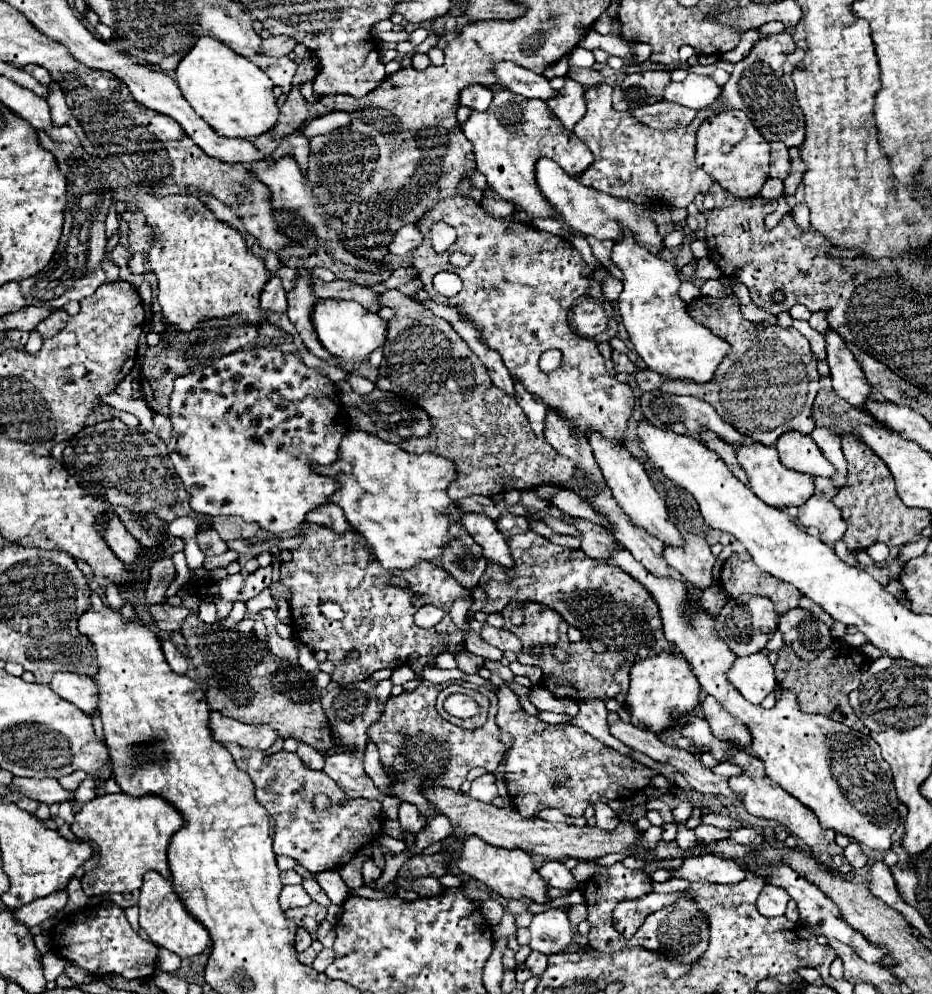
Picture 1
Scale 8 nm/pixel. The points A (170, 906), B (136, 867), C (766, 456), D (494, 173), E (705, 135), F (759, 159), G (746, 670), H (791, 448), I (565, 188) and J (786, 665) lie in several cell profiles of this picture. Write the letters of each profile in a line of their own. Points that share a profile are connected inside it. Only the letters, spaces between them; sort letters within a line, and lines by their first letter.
A
B
C
D
E F
G
H
I
J

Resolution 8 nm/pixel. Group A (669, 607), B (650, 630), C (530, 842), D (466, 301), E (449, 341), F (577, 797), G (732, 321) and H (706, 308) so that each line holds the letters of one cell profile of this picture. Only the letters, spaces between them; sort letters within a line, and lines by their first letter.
A
B
C
D
E
F
G H

